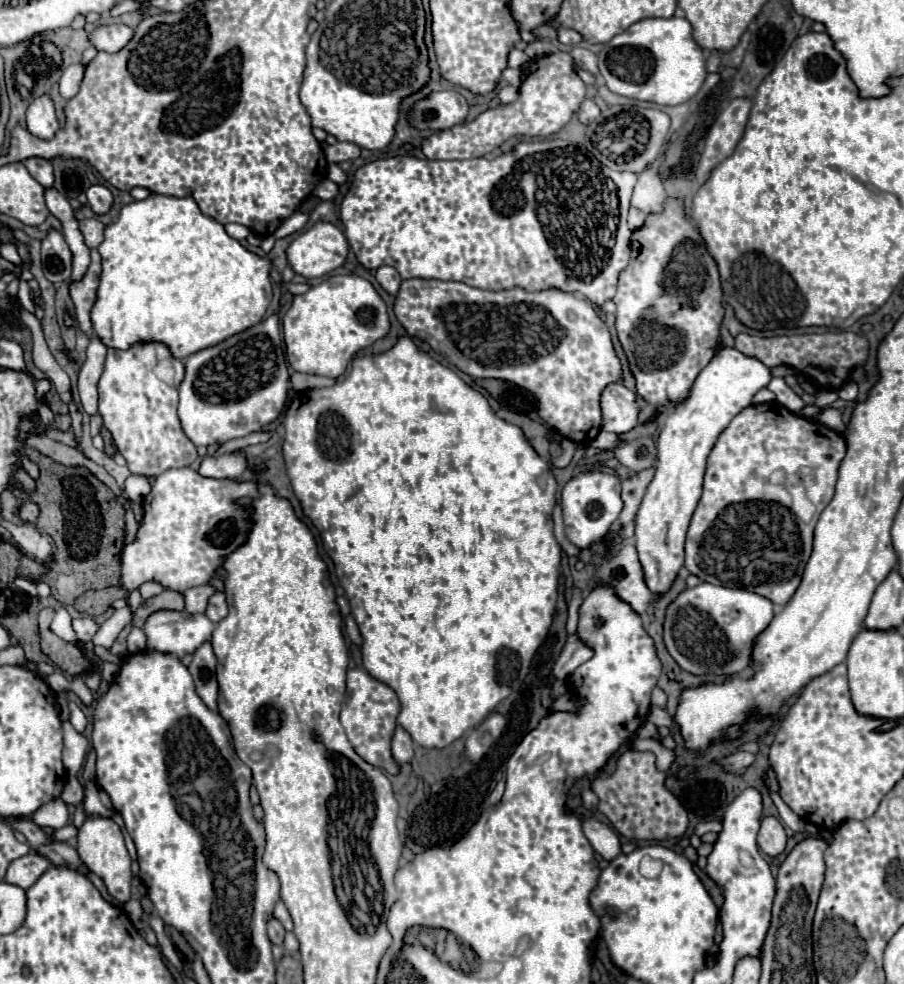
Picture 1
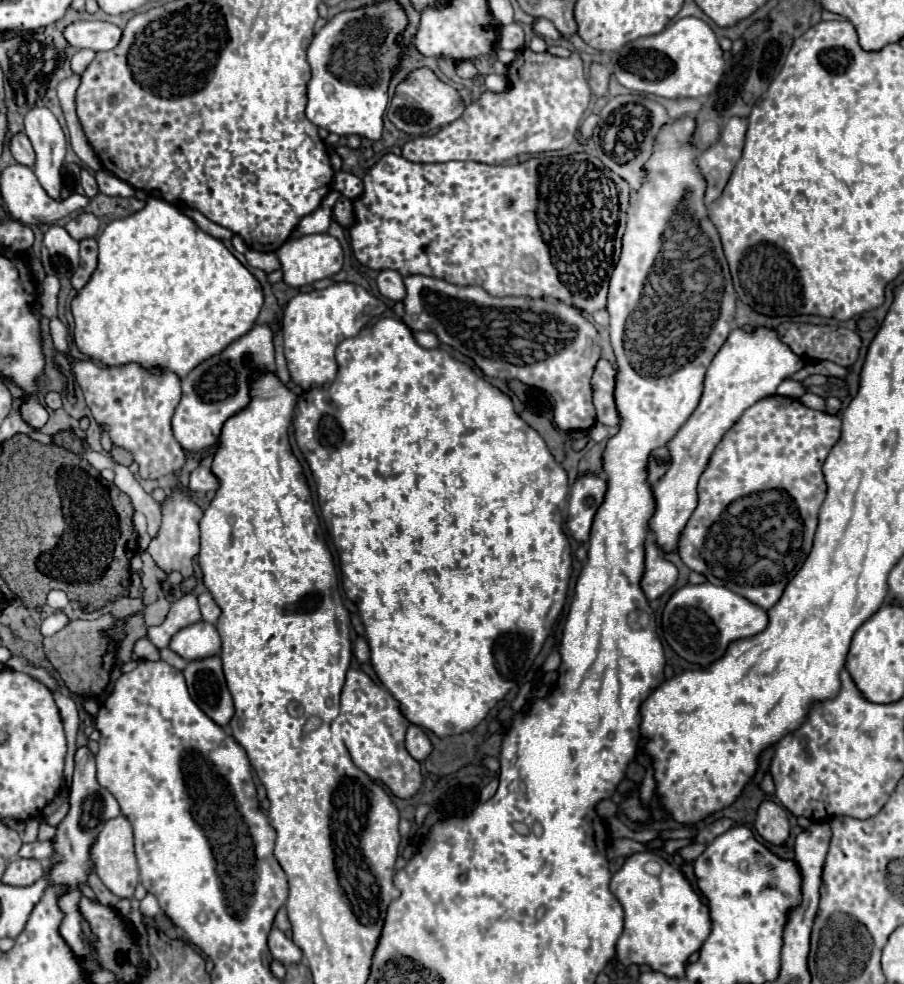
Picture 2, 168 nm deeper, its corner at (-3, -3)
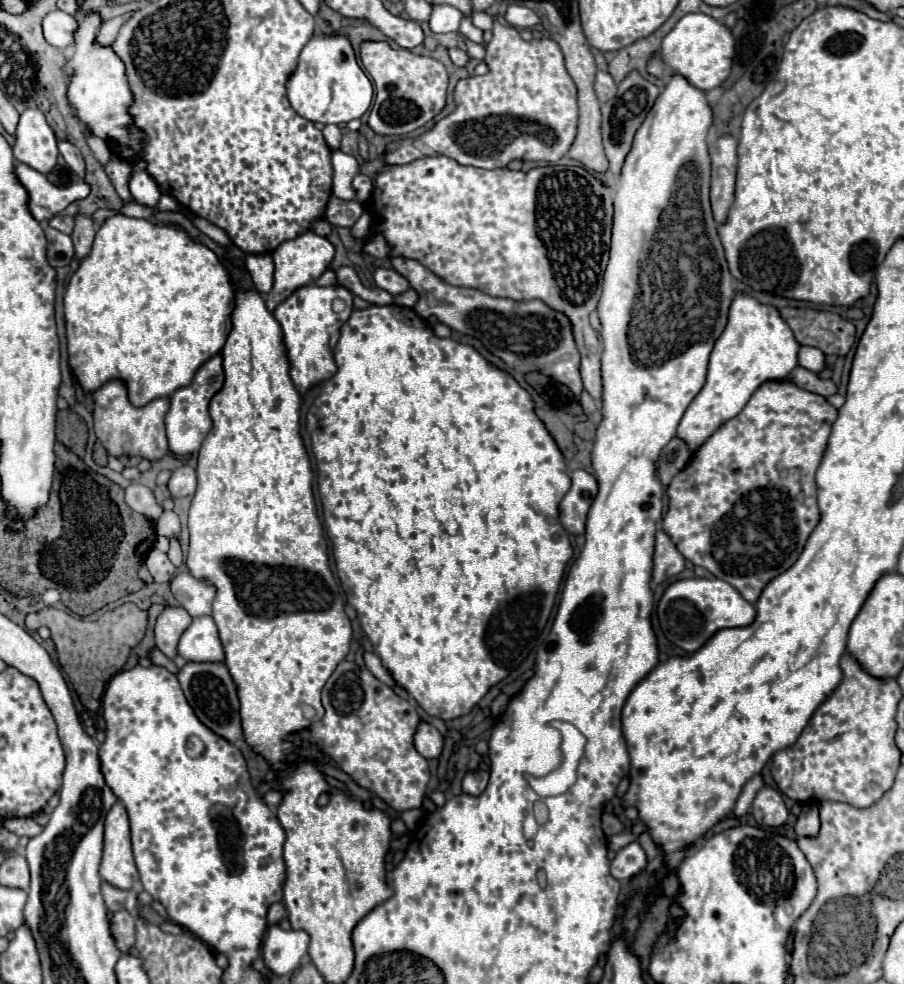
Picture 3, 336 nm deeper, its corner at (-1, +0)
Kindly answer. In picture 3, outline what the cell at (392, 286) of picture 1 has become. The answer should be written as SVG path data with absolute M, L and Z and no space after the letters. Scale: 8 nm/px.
M376 269L374 281L380 289L388 291L390 295L400 295L400 293L410 289L410 283L400 273L396 273L394 269Z

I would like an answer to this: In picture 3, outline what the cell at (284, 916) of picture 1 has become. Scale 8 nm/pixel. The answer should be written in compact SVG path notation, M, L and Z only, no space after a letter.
M272 903L270 909L268 909L268 923L270 925L276 925L282 917L286 917L286 909L282 903Z

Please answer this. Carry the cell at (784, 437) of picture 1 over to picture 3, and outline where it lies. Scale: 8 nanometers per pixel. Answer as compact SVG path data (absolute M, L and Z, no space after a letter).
M792 381L762 383L746 407L734 419L722 423L668 485L668 511L662 525L678 551L694 565L728 581L746 601L754 603L766 583L800 557L806 539L820 521L814 475L836 415L838 411L822 395L800 389Z

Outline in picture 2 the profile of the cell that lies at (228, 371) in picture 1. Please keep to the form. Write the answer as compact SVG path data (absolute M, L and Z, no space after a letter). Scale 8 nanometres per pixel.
M256 324L248 334L234 340L226 350L200 362L182 380L182 400L174 412L172 430L186 452L206 450L220 442L226 420L242 412L252 400L250 374L276 374L274 332L268 324Z

